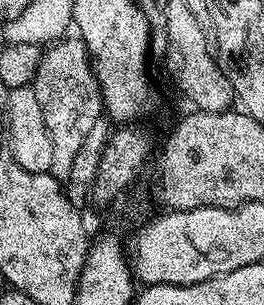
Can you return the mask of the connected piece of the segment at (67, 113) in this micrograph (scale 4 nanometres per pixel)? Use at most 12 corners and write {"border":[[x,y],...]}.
{"border":[[77,39],[51,43],[32,81],[52,142],[49,175],[69,177],[104,116]]}

